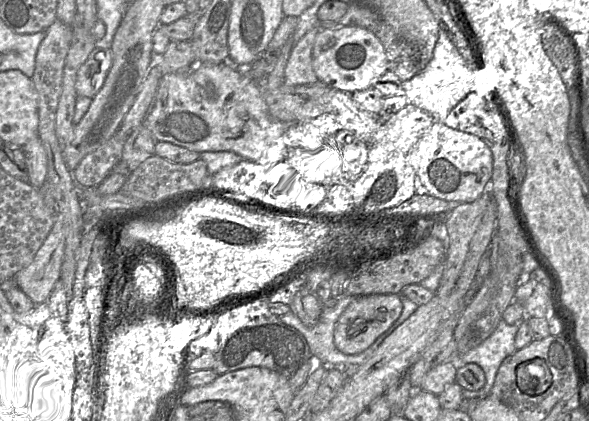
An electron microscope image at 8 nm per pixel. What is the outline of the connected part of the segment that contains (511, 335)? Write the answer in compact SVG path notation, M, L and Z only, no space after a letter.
M501 319L494 332L480 345L450 360L457 364L477 364L485 374L485 384L480 390L469 391L462 388L464 400L483 399L490 395L501 363L517 350L514 343L520 323L509 325Z

